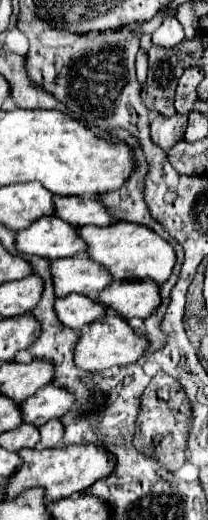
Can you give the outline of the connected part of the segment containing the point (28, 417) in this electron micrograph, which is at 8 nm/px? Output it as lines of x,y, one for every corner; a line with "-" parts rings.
46,385
44,389
38,389
36,395
22,401
22,417
24,423
32,425
44,425
50,419
60,419
64,413
68,413
76,403
74,393
70,393
66,387
60,385

